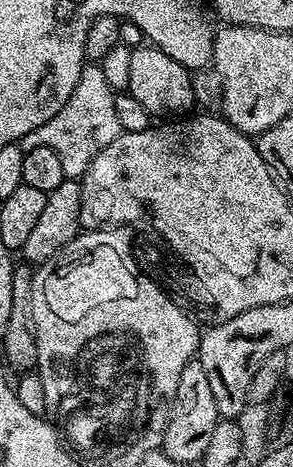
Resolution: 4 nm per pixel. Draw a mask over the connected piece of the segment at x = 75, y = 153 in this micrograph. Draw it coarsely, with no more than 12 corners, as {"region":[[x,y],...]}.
{"region":[[85,65],[67,104],[20,141],[81,179],[120,133],[115,95]]}

